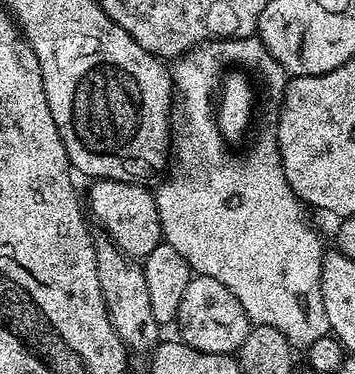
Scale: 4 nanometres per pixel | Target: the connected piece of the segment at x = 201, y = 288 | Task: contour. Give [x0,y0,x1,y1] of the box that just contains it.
[174,275,250,355]

